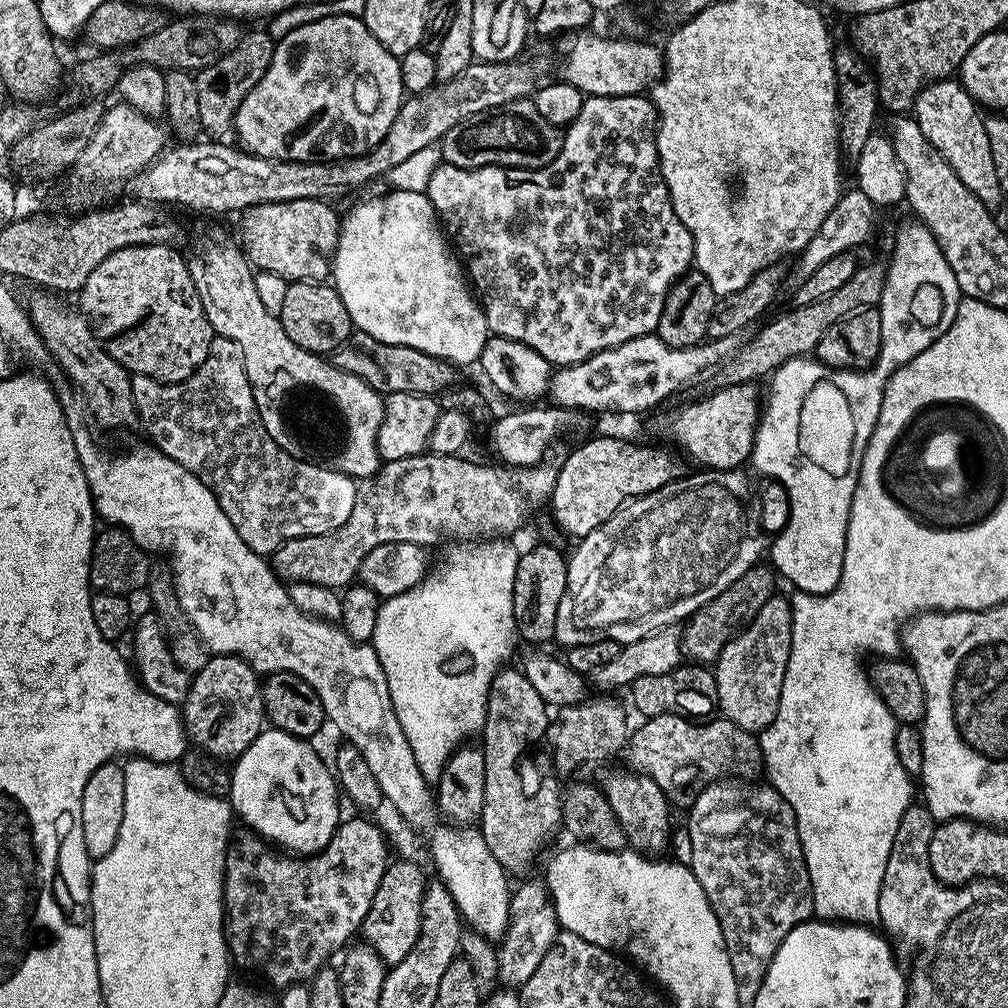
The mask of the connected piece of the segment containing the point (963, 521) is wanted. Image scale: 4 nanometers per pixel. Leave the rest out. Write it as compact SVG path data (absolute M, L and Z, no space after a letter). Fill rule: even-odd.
M933 406L920 413L911 424L908 425L903 436L896 441L894 447L888 453L888 462L884 466L884 482L888 489L888 495L898 501L902 507L908 509L913 516L919 518L929 526L935 526L941 530L950 528L967 528L973 524L979 524L985 516L991 516L996 511L1004 492L1004 448L1000 433L975 411L964 406Z

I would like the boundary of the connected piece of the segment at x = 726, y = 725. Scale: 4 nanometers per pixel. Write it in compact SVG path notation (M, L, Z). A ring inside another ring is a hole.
M667 712L650 716L640 729L633 731L626 745L627 767L633 772L652 776L673 805L691 805L696 795L717 780L735 778L745 782L757 779L764 772L764 755L759 739L723 718L703 722Z

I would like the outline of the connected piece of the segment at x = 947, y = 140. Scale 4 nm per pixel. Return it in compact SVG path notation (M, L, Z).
M959 79L935 80L925 86L916 96L914 119L922 134L930 138L930 146L937 148L942 158L950 162L954 174L962 178L966 190L970 190L970 194L974 194L974 198L981 200L989 210L996 210L1006 193L994 171L994 158L990 154L990 138L986 138L984 116Z

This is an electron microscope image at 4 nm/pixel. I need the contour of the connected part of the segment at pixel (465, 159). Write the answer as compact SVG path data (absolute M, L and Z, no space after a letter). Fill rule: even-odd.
M525 98L470 114L458 126L447 132L438 145L443 163L459 168L541 168L558 154L562 139L561 129L556 128Z

